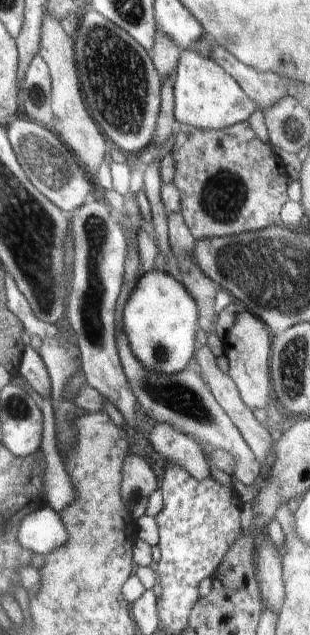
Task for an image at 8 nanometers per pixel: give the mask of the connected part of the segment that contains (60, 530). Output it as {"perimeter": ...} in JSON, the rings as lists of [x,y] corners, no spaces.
{"perimeter":[[[47,504],[24,519],[20,540],[25,549],[45,555],[65,549],[69,545],[69,531],[61,514]]]}

